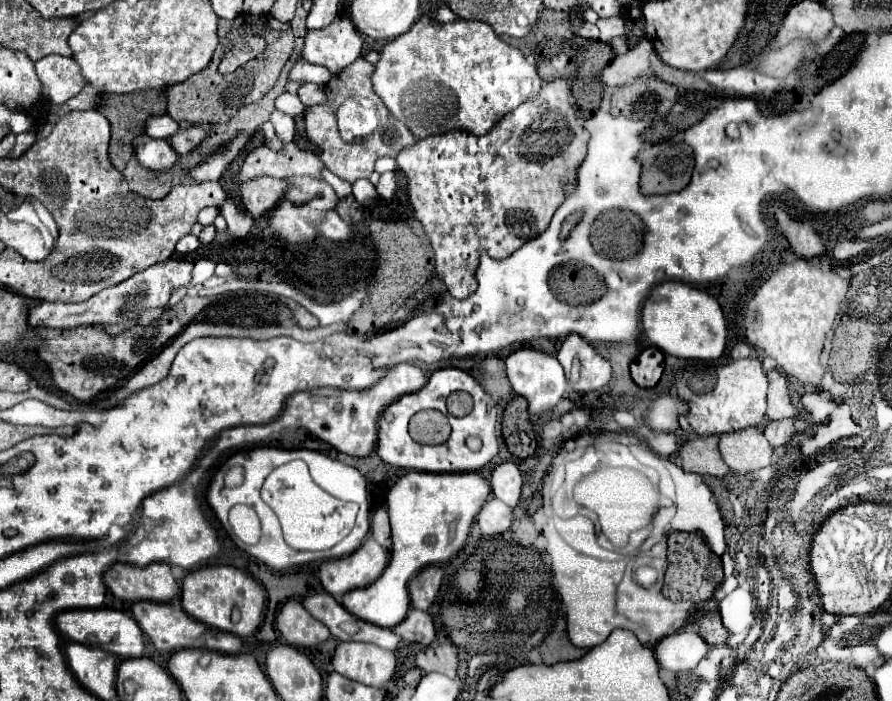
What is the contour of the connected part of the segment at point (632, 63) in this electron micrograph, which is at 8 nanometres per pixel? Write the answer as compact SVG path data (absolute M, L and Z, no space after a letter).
M643 39L633 49L623 55L617 55L609 61L609 65L601 71L601 81L607 87L619 87L621 83L629 83L631 79L643 75L649 69L649 53L653 45Z

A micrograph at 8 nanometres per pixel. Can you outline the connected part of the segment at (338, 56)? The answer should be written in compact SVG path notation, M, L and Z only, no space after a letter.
M337 17L329 27L307 31L301 55L315 63L327 67L333 75L341 73L351 61L361 55L363 41L355 31L349 17Z

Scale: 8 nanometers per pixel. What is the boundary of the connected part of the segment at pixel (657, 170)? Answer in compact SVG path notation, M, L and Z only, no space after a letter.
M661 141L639 151L639 191L643 195L673 193L687 187L693 171L691 147L683 141Z

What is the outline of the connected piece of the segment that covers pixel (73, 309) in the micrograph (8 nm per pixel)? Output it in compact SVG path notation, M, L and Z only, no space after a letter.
M167 259L161 263L155 263L147 267L141 273L135 273L127 281L105 289L103 293L93 295L91 299L77 303L77 305L67 305L67 303L49 303L43 301L37 307L29 311L27 323L31 327L55 327L55 329L73 329L81 325L117 325L117 323L133 323L137 317L141 317L143 311L147 309L159 309L165 307L171 293L179 287L185 287L191 281L193 273L193 263L183 261L183 259Z

